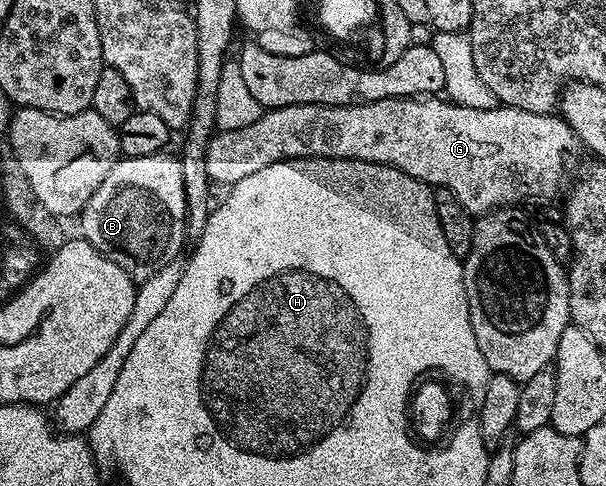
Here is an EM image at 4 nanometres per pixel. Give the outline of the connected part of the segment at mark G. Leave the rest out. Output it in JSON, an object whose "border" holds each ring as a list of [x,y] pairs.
{"border":[[[386,98],[385,100],[379,100],[378,102],[366,102],[365,104],[299,104],[298,106],[282,106],[281,108],[270,108],[261,111],[258,122],[251,122],[250,126],[244,126],[242,129],[226,130],[225,132],[217,131],[215,135],[213,135],[211,142],[208,144],[208,149],[204,155],[204,161],[206,162],[206,170],[208,171],[209,181],[211,181],[213,185],[224,184],[223,186],[231,186],[233,184],[237,184],[238,182],[242,182],[242,178],[246,178],[250,174],[255,174],[257,170],[262,170],[265,166],[270,166],[274,162],[282,162],[283,160],[310,160],[315,158],[317,160],[361,160],[362,162],[370,162],[371,164],[385,164],[386,166],[397,168],[406,174],[410,174],[414,177],[414,179],[420,181],[422,184],[439,186],[446,189],[448,192],[452,192],[458,203],[461,204],[461,206],[463,206],[470,214],[483,214],[485,212],[495,212],[497,208],[503,208],[505,206],[523,205],[523,200],[536,199],[544,200],[540,202],[551,201],[548,199],[550,199],[560,187],[562,187],[561,189],[565,187],[564,171],[568,168],[568,152],[574,151],[575,148],[578,148],[576,135],[573,134],[572,128],[566,121],[564,121],[563,116],[559,114],[534,114],[530,110],[518,110],[517,108],[505,108],[503,106],[497,106],[492,109],[470,109],[469,106],[455,104],[448,98]]]}

